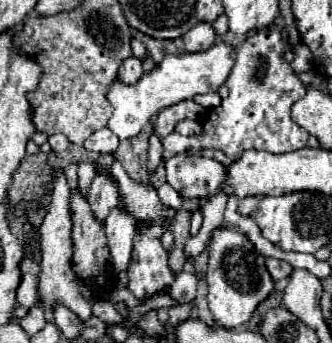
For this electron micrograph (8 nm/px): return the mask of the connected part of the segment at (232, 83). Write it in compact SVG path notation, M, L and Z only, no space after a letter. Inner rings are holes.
M278 30L256 32L240 44L236 64L226 80L226 86L230 90L228 98L202 118L202 132L198 136L180 136L172 132L162 140L164 160L184 150L212 148L234 160L248 148L280 154L306 146L308 132L290 118L290 108L306 94L306 86L284 60L284 40Z

